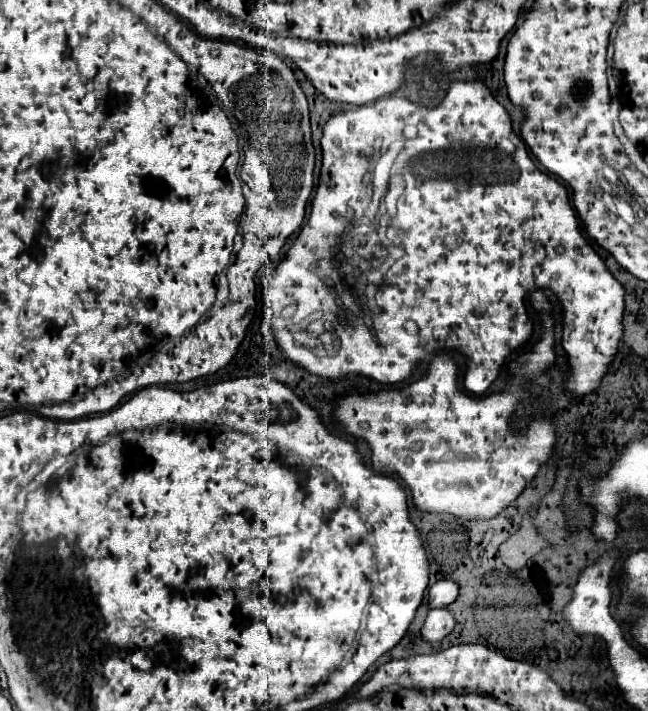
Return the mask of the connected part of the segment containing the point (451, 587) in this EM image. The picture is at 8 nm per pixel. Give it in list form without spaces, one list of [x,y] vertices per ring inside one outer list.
[[[440,579],[436,581],[430,591],[428,591],[428,603],[430,607],[448,607],[452,601],[458,597],[458,583],[450,579]]]

